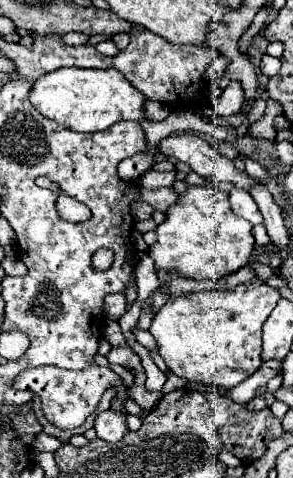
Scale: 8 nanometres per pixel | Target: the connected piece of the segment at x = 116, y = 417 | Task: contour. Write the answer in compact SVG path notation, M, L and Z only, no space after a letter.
M108 408L106 412L100 412L94 420L94 430L98 438L106 442L118 442L122 440L124 432L128 430L126 426L126 414L122 410L112 410Z

